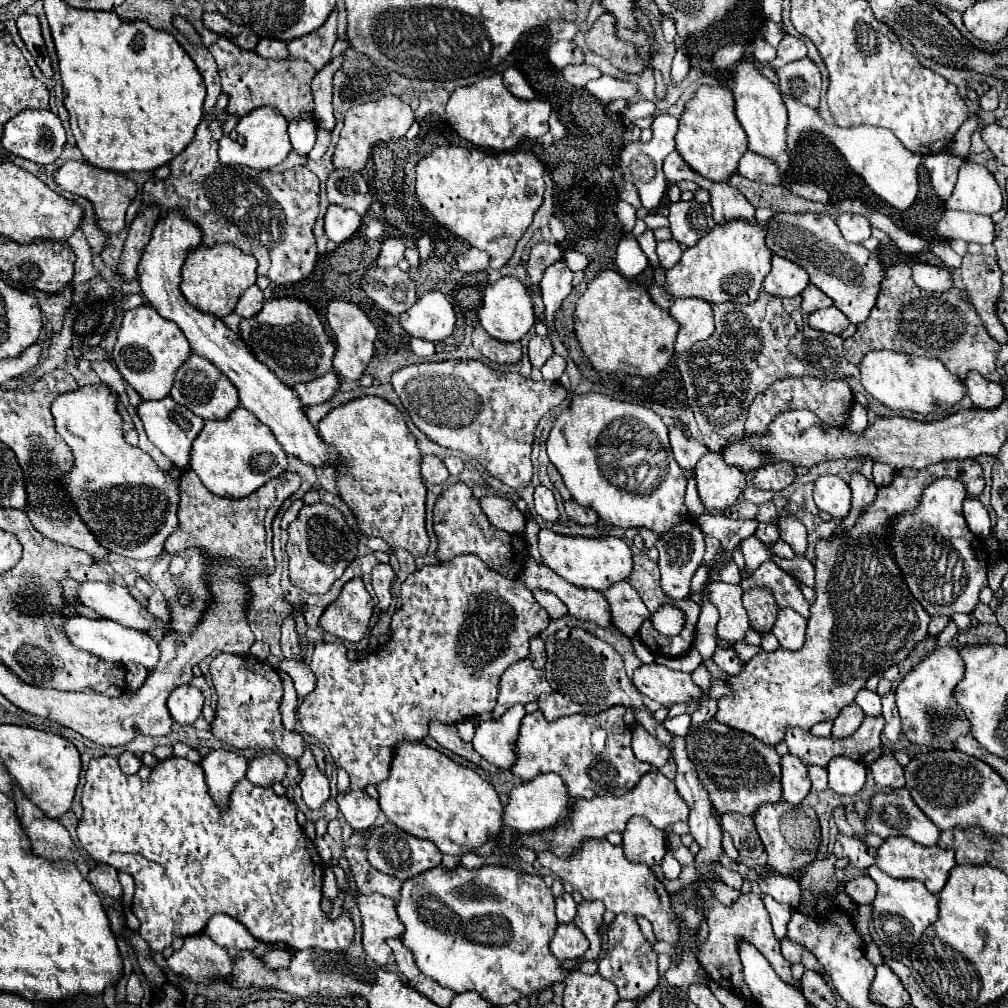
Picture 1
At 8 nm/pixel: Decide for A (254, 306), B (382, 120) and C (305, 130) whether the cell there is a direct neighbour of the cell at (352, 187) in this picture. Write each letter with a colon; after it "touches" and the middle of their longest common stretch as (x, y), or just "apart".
A: apart
B: touches (348, 169)
C: apart

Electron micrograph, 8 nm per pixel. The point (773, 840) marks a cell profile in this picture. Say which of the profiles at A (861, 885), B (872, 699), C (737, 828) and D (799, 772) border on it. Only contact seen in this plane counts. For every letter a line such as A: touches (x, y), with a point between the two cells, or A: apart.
A: apart
B: apart
C: touches (758, 833)
D: touches (790, 803)

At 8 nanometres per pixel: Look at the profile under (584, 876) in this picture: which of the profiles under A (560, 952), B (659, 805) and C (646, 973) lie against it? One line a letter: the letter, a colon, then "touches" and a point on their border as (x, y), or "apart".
A: apart
B: touches (575, 853)
C: touches (627, 912)

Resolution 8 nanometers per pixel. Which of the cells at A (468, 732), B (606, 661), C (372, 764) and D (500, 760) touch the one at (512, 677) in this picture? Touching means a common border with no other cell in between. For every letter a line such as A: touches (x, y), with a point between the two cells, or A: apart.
A: apart
B: touches (548, 683)
C: touches (501, 677)
D: touches (507, 709)

